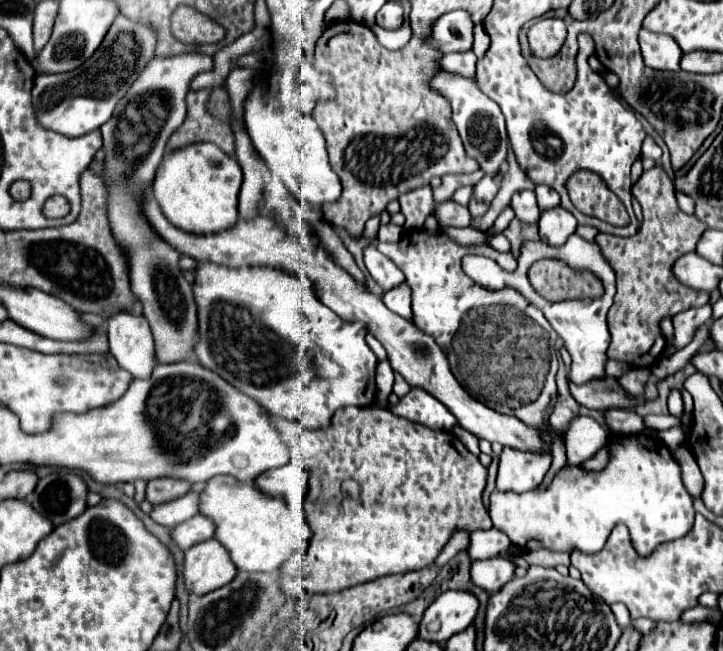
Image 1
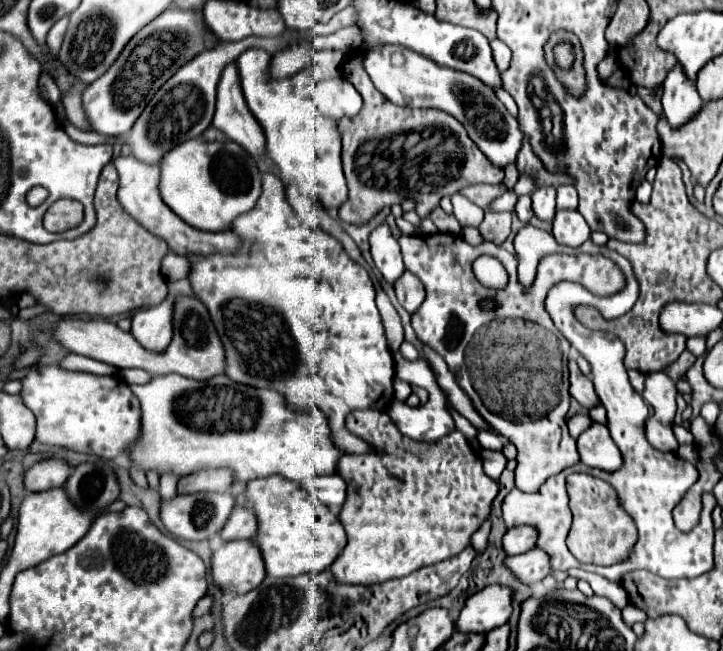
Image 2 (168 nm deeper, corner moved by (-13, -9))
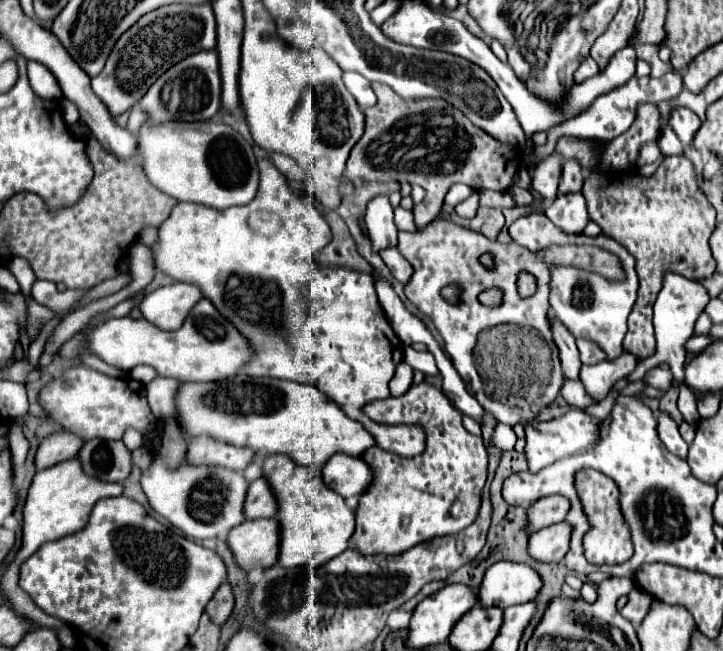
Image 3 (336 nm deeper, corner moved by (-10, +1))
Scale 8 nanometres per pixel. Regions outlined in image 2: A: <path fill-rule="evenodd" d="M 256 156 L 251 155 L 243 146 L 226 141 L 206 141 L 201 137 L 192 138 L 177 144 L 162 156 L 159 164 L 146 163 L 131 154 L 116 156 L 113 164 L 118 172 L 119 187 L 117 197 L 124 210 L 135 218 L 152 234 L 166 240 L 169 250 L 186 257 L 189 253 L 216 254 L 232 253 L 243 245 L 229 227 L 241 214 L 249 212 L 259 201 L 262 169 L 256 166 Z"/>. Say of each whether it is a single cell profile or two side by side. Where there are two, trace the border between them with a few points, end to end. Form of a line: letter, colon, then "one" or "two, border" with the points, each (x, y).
A: two, border (159, 164), (159, 196), (179, 217), (195, 228), (208, 232), (229, 229)

